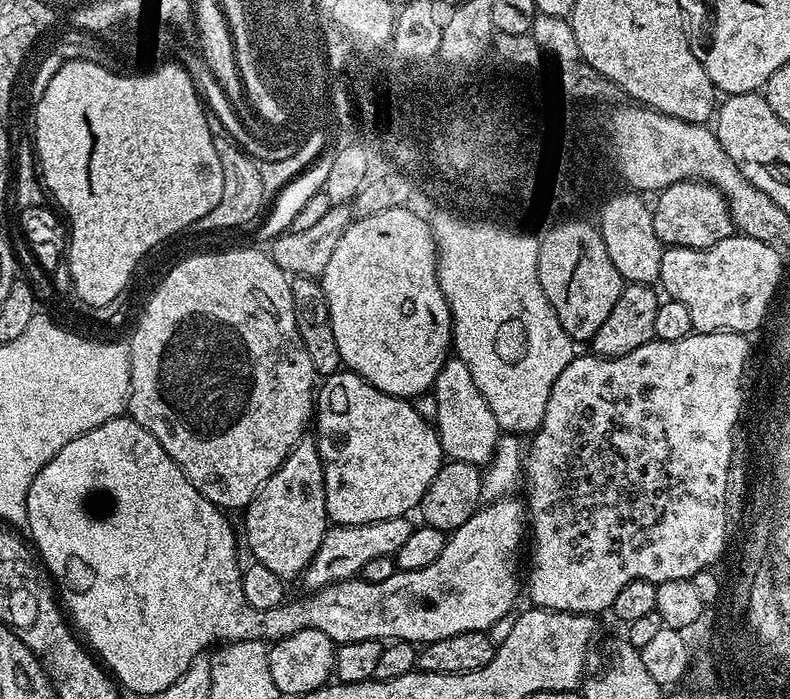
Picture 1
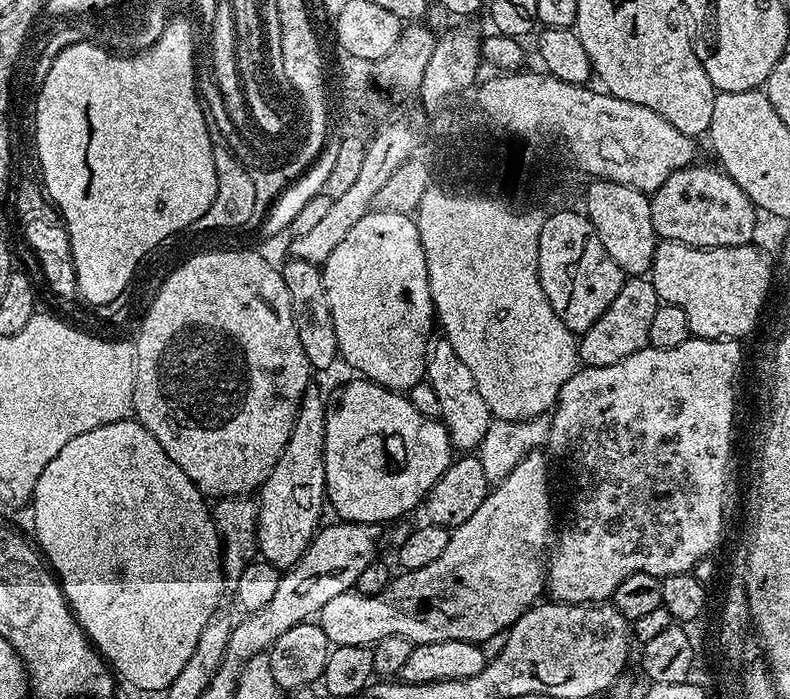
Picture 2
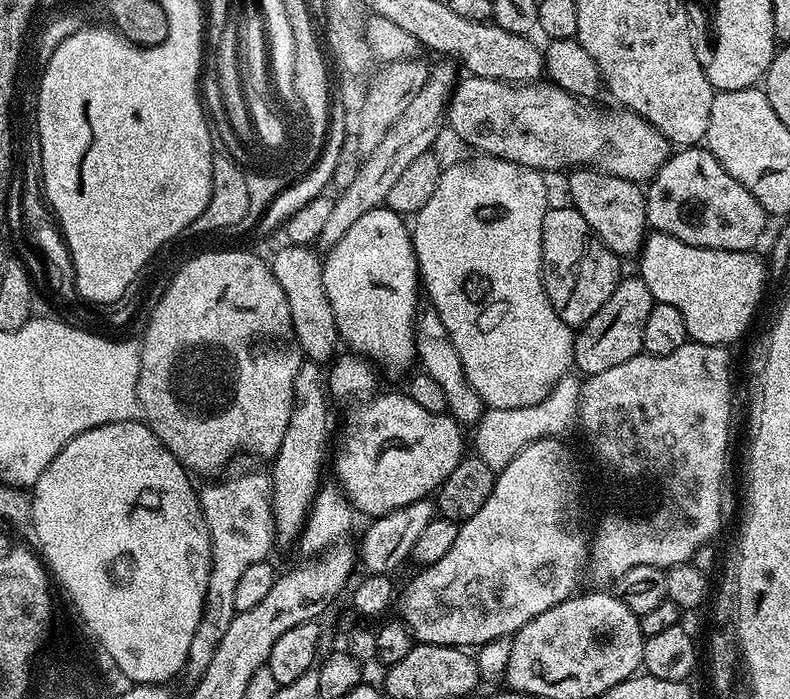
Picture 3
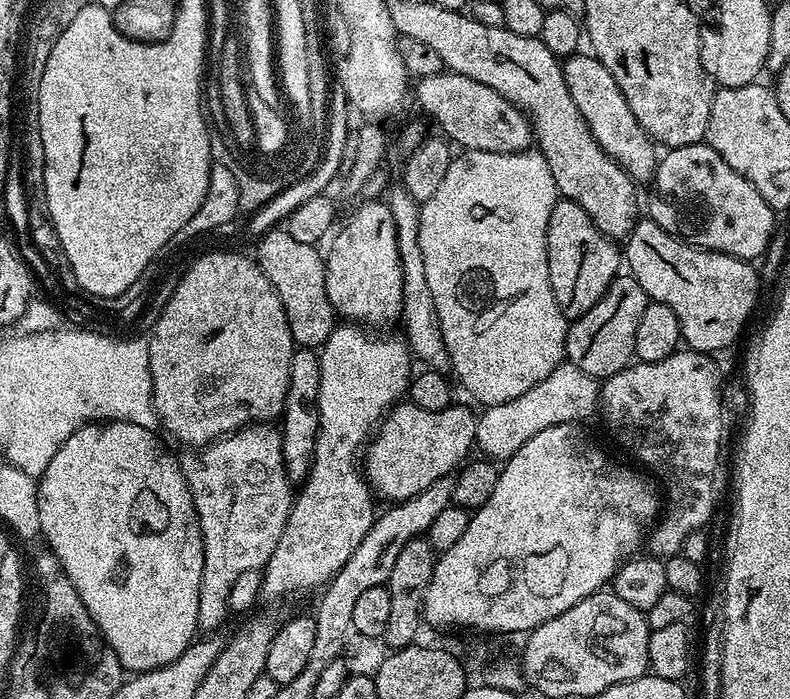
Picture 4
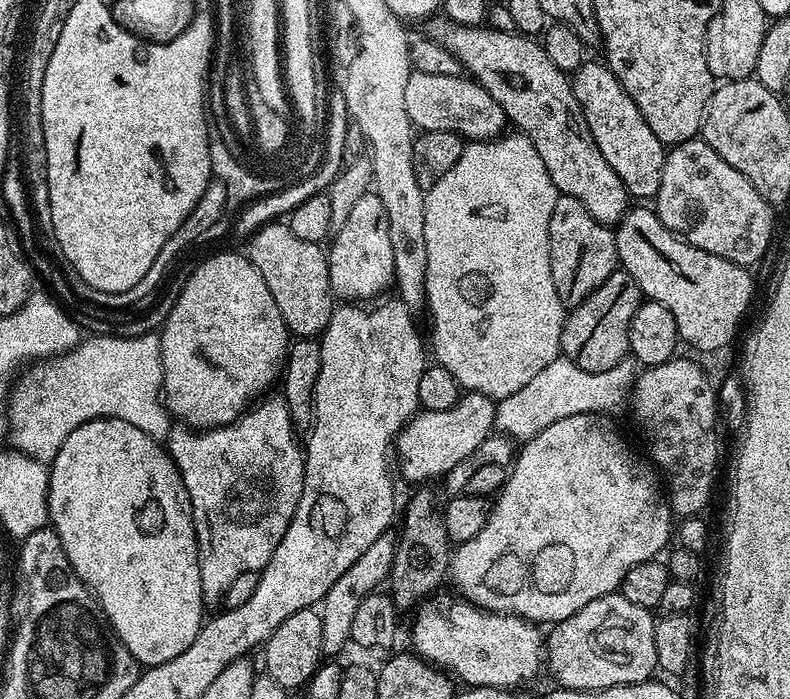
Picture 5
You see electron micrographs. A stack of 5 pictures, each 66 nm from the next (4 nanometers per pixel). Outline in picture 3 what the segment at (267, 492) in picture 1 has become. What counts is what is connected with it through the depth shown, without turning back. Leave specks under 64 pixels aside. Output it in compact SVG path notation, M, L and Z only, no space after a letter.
M305 359L300 365L298 370L298 378L295 379L294 384L294 406L290 410L290 422L286 426L286 434L282 438L282 446L278 446L278 454L271 461L272 468L270 467L270 475L272 478L272 509L274 510L274 522L276 523L276 544L282 546L282 544L292 544L295 545L300 538L300 532L304 528L304 523L308 517L308 512L312 508L312 503L316 497L317 492L320 491L322 487L322 479L320 480L320 475L324 472L324 458L329 457L330 454L330 444L328 448L328 400L330 401L330 393L326 387L326 372L321 365L315 364L313 360Z

